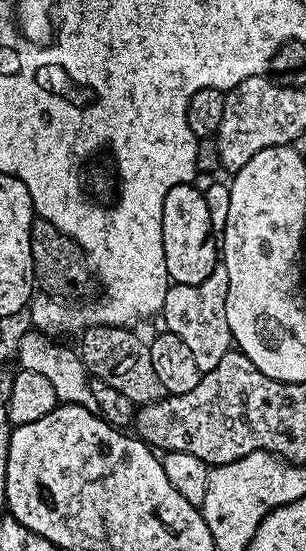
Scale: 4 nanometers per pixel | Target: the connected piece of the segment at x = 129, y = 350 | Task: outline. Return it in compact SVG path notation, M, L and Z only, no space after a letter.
M93 325L82 330L83 337L77 344L77 352L82 357L84 367L92 378L107 383L116 391L121 391L135 407L160 401L168 396L161 379L153 372L151 346L130 328L121 325Z

